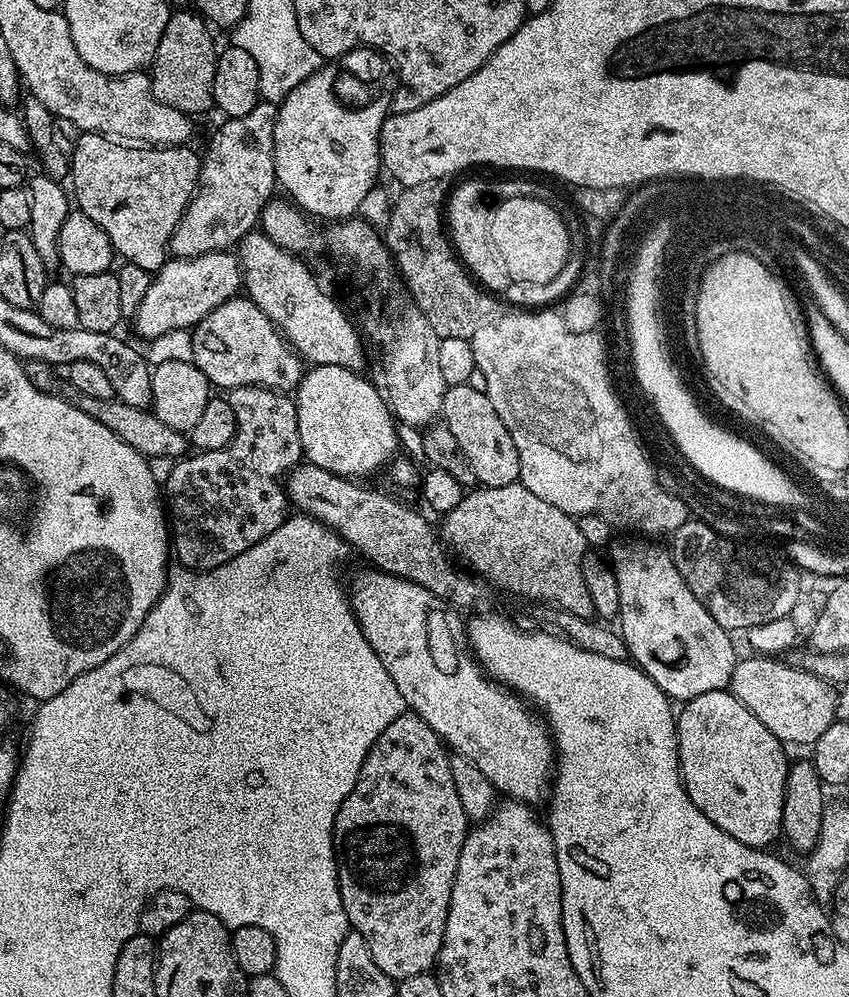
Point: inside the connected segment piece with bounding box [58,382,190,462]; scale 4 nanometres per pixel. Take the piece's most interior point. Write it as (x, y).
(139, 427)

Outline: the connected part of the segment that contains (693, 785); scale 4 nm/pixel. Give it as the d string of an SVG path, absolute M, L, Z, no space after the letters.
M731 691L698 694L698 698L687 701L681 708L684 709L681 712L679 709L676 716L680 777L684 780L684 789L690 794L694 806L698 806L698 810L702 810L702 814L706 814L714 826L726 830L730 838L738 838L738 842L761 850L772 846L768 844L774 843L776 839L779 841L782 836L780 827L784 787L790 763L790 756L784 753L787 752L785 745L780 743L777 736L770 734L770 730L766 730L758 718L754 718L754 714L750 714L750 710L746 710L746 706L742 706L742 702L738 702Z

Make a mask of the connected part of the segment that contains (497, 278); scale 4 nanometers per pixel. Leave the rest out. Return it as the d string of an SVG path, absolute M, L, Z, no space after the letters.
M524 178L528 180L464 180L461 182L457 188L453 187L451 191L448 193L448 198L446 201L446 231L451 239L453 248L456 249L456 254L460 258L460 263L464 265L465 268L468 269L471 277L473 280L476 281L477 284L480 285L481 288L487 290L489 293L492 294L502 294L506 291L510 285L514 283L512 275L508 273L506 270L506 266L503 262L501 262L500 257L495 255L494 249L491 243L491 234L492 234L492 210L496 207L497 204L500 203L502 200L509 200L510 198L514 198L515 196L533 196L536 200L545 200L548 204L555 205L557 203L556 196L554 193L551 192L550 189L547 188L544 184L535 184L535 179L532 178Z

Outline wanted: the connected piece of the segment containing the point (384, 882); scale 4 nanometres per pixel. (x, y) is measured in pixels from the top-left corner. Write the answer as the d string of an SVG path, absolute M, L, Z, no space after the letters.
M405 714L394 718L382 734L374 742L374 746L366 754L366 762L362 762L362 770L358 774L358 782L354 782L354 790L342 802L338 810L338 818L334 822L332 841L336 847L336 863L340 870L340 893L342 906L346 906L346 914L351 931L362 934L366 938L366 946L370 946L370 954L374 962L378 962L382 974L386 974L394 981L405 980L414 974L432 972L434 965L440 959L440 947L446 930L446 918L450 906L450 894L454 886L454 874L458 870L458 858L462 854L462 844L466 842L470 831L470 821L466 810L462 810L462 798L458 798L458 790L454 786L454 774L450 770L450 752L440 735L422 718L415 714Z

